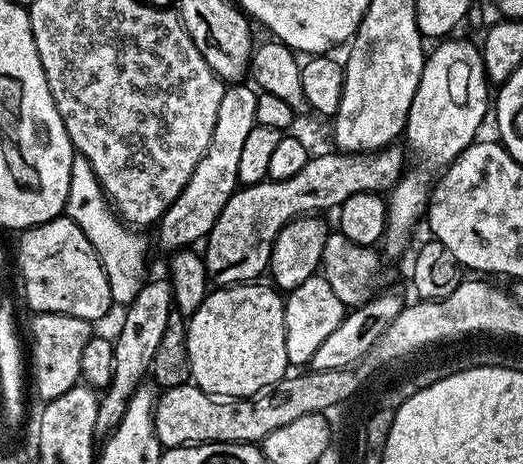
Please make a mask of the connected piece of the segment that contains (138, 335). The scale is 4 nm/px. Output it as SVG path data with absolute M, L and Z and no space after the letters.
M148 280L137 291L137 299L126 306L123 326L119 334L114 334L115 358L113 359L113 379L106 389L102 390L97 407L96 434L106 435L121 423L125 407L129 407L129 399L148 378L151 371L151 360L157 355L157 347L165 332L165 323L169 323L169 315L173 311L170 280Z

